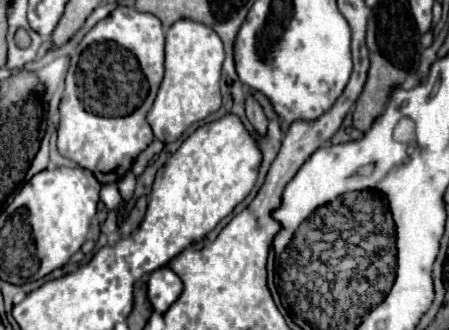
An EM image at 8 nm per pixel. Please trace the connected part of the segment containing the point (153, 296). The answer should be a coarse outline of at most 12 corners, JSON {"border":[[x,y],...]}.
{"border":[[170,268],[148,280],[148,300],[164,314],[180,296],[182,280]]}

